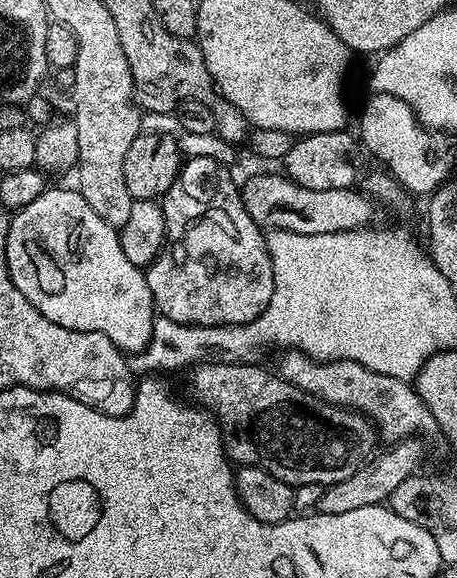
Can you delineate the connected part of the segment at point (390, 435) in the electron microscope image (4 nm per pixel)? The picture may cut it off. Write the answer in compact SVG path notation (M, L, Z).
M286 349L278 359L276 373L284 381L296 385L296 389L304 389L309 395L315 395L333 407L348 407L361 411L378 433L383 444L393 445L413 440L421 431L435 430L432 413L428 413L428 405L418 396L417 390L407 380L388 377L384 373L376 373L356 361L333 359L323 363L308 357L302 351Z

